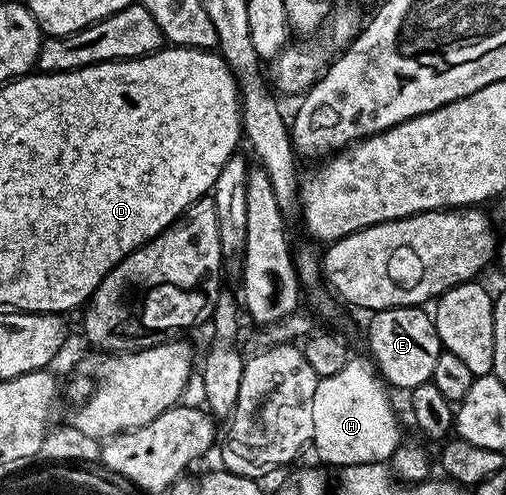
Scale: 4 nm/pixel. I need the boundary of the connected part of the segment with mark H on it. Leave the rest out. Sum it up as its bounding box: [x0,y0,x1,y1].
[312,358,403,469]

